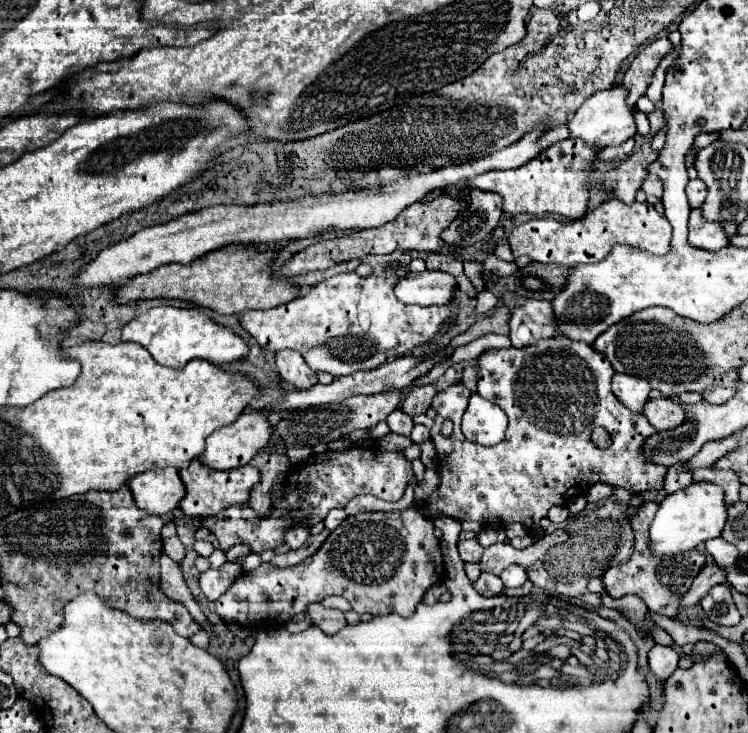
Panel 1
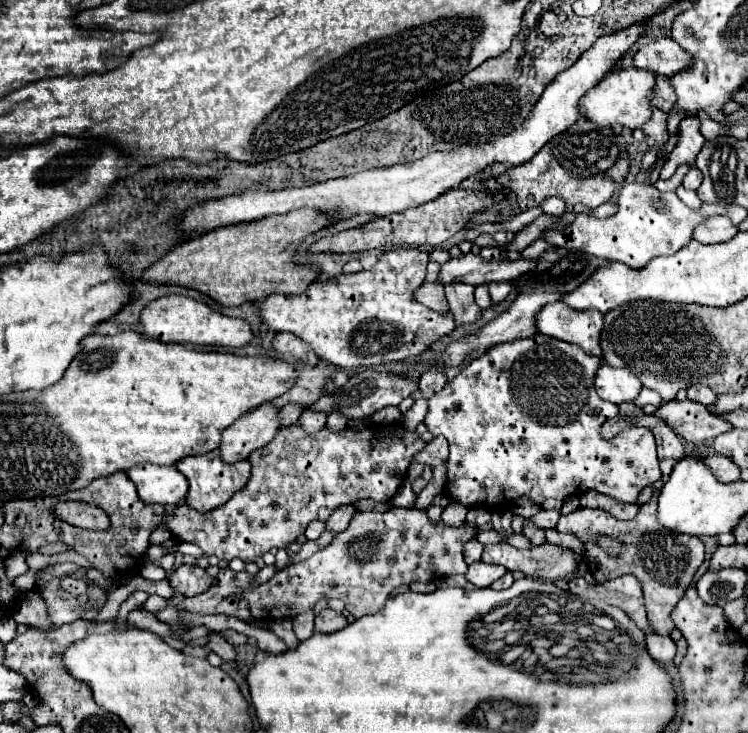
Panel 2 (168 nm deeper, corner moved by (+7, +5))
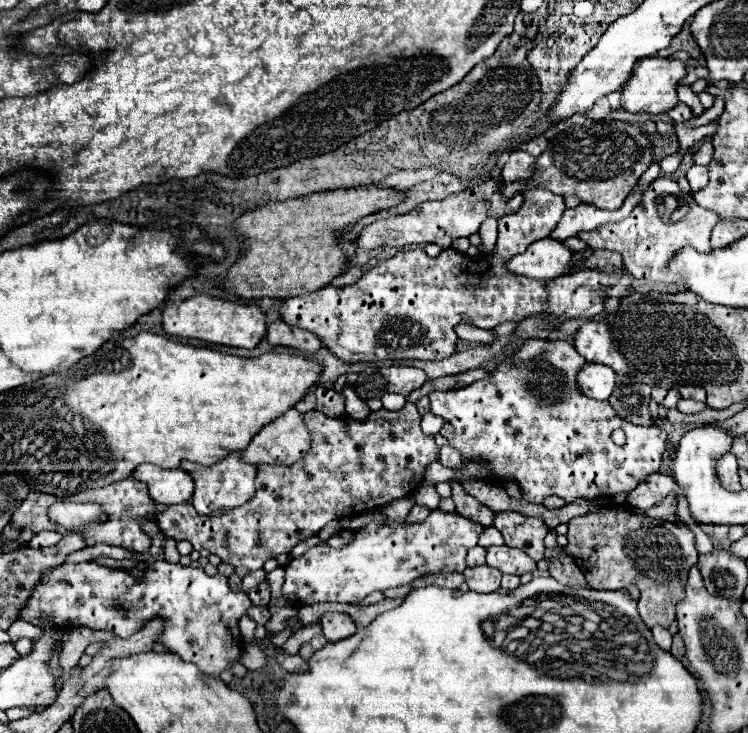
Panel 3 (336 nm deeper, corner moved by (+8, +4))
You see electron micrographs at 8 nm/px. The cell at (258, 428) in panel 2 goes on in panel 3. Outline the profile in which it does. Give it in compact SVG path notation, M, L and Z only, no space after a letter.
M295 408L279 416L273 424L261 428L251 444L241 452L249 464L295 464L307 456L311 444L309 430L305 428L303 414Z

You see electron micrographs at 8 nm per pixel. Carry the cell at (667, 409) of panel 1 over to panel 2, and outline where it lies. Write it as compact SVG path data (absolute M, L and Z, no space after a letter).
M690 399L668 401L660 405L654 411L654 415L662 419L676 435L680 435L692 445L702 445L732 429L728 421L724 421L722 417L710 415L710 411L704 405L692 403Z

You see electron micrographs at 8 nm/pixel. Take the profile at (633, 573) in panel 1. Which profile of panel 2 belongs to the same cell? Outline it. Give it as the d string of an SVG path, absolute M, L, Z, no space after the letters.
M654 491L650 501L640 505L638 515L628 521L620 521L602 509L578 509L570 515L562 515L556 529L564 533L574 533L576 537L594 537L600 533L616 535L620 541L624 541L626 551L618 557L610 557L592 541L586 541L584 547L586 547L586 557L588 557L588 569L594 575L596 583L612 581L618 575L634 575L642 585L648 619L654 631L658 635L670 635L674 629L674 623L670 621L670 611L682 599L682 595L686 593L686 589L690 587L694 579L694 573L704 563L704 543L698 537L666 531L666 527L662 527L656 521L658 495L660 491Z

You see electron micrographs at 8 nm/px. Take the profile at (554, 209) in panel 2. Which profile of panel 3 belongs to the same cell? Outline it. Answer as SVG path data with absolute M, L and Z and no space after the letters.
M531 188L523 192L525 200L519 212L503 216L499 220L499 236L497 244L489 254L481 254L481 262L477 258L463 256L461 252L447 248L441 250L439 256L429 258L425 250L401 250L395 256L379 262L377 266L363 272L363 278L345 288L325 286L317 292L287 298L281 306L281 318L297 328L305 328L319 336L319 340L343 362L375 362L375 360L445 360L455 352L457 334L455 326L465 320L477 328L493 330L495 326L515 320L521 322L527 316L541 314L545 308L545 284L539 280L529 280L527 276L515 276L505 268L507 260L515 254L523 254L529 244L535 240L547 238L557 222L561 220L563 212L567 210L565 198L553 194L543 188Z

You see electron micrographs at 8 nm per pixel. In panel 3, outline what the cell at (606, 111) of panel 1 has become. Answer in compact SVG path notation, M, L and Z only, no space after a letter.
M661 56L643 58L637 66L637 70L629 76L627 84L621 90L621 106L629 112L649 112L649 114L663 114L671 110L679 98L677 98L677 86L679 80L685 78L687 68L679 60L669 60Z

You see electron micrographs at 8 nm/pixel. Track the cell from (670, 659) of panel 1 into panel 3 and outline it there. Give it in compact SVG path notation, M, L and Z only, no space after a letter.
M655 626L651 632L653 632L655 642L661 644L661 648L665 648L665 650L671 648L671 634L669 634L667 628L663 628L663 626Z

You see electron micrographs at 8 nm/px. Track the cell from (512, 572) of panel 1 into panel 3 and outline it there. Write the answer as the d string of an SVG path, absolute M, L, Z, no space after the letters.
M483 564L483 566L475 566L475 568L465 568L465 582L471 590L481 592L481 594L489 594L499 590L501 584L501 572L493 570L491 566Z

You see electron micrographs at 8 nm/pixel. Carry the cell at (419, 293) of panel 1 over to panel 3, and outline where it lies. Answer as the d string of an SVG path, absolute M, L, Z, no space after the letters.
M543 238L533 242L523 254L513 256L507 268L533 280L553 280L569 272L569 256L573 256L573 252L563 242Z

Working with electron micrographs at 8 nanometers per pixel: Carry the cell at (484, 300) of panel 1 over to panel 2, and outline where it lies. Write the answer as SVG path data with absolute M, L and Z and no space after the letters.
M490 283L488 291L490 291L492 303L500 303L502 301L502 293L510 293L512 291L512 283Z

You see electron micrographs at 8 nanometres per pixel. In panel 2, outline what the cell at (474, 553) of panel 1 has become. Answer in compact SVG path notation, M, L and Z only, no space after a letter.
M470 539L470 541L464 545L464 559L466 559L466 563L470 565L470 563L480 561L482 549L484 549L484 545L482 545L482 543L478 543L476 539Z

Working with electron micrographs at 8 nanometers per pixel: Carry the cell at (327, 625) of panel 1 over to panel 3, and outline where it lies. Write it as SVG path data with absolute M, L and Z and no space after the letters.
M341 612L325 614L323 620L321 620L321 626L323 626L323 634L329 642L349 638L357 632L357 626L355 626L353 618L349 614L341 614Z

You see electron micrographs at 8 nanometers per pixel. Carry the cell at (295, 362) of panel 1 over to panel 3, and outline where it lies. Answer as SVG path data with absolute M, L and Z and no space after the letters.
M275 320L273 324L269 324L267 340L271 346L291 346L305 354L315 354L321 348L321 342L317 340L317 336L301 328L293 328L283 320Z

